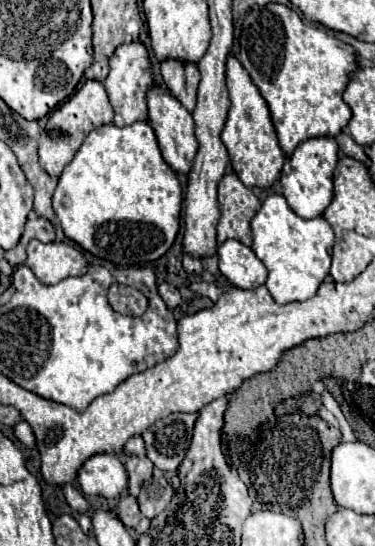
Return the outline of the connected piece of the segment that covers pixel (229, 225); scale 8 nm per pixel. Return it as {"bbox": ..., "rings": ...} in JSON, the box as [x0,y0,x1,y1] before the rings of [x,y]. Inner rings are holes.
{"bbox":[218,174,260,246],"rings":[[[226,174],[218,186],[218,206],[222,212],[218,222],[218,244],[234,238],[250,246],[250,220],[260,208],[260,200],[254,192],[244,186],[236,174]]]}

